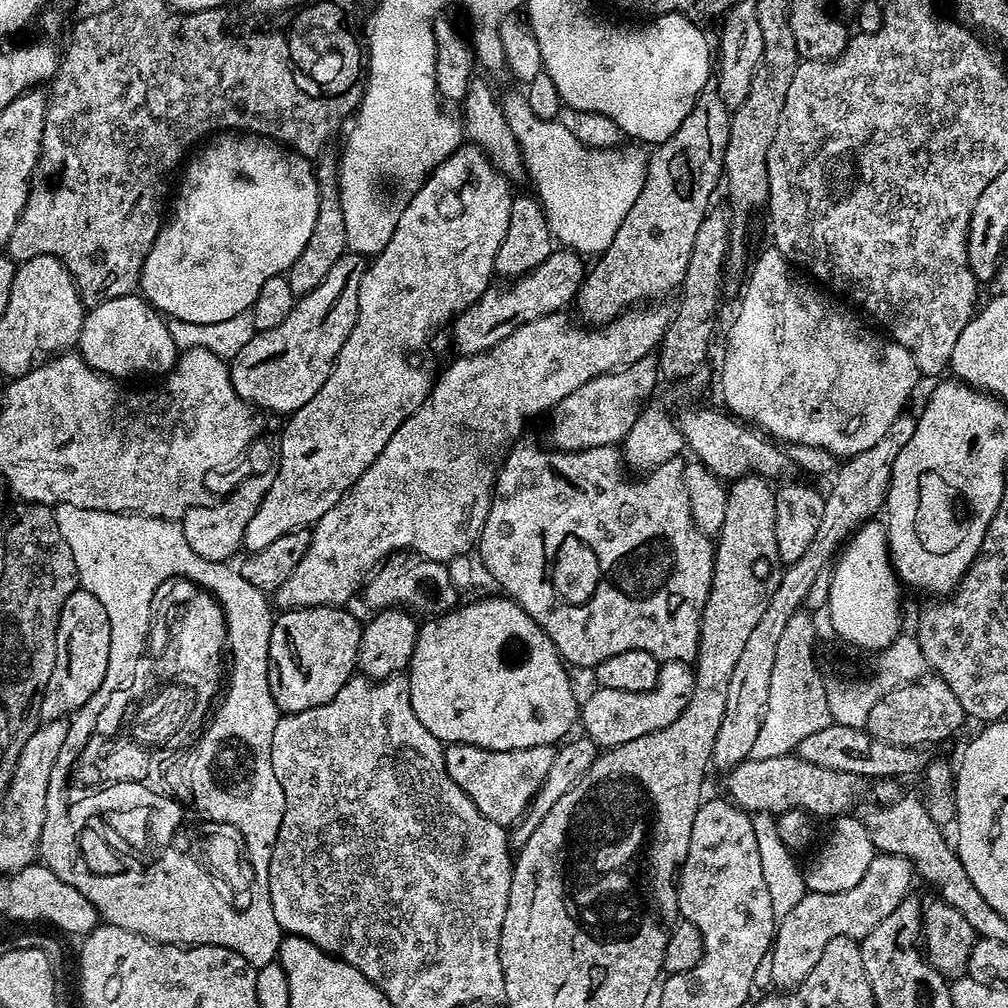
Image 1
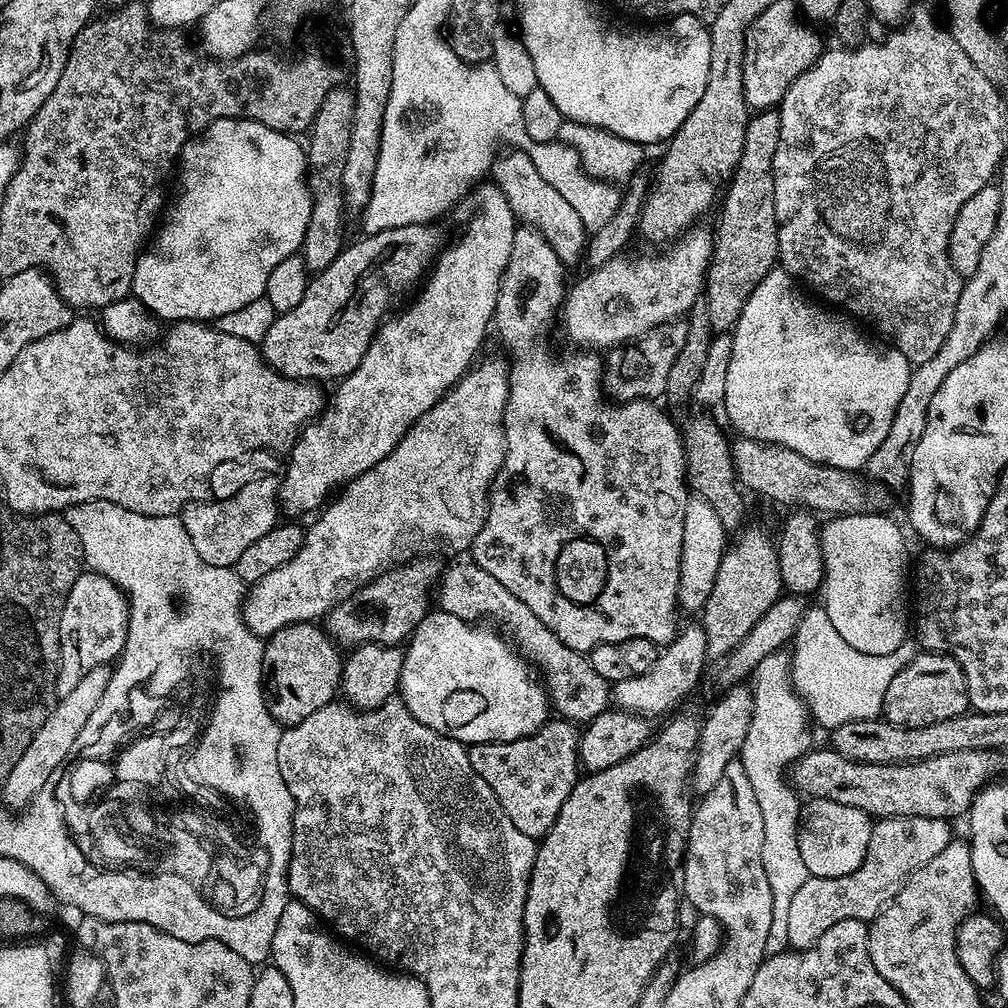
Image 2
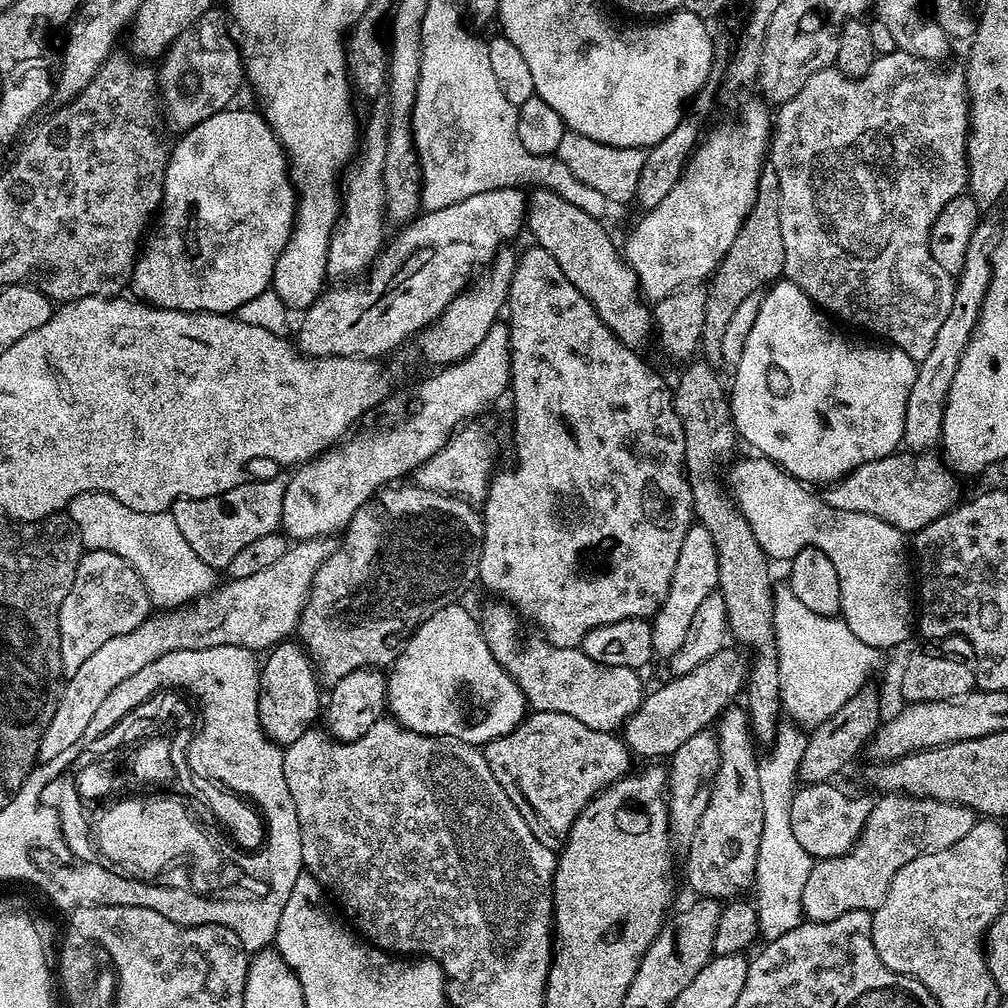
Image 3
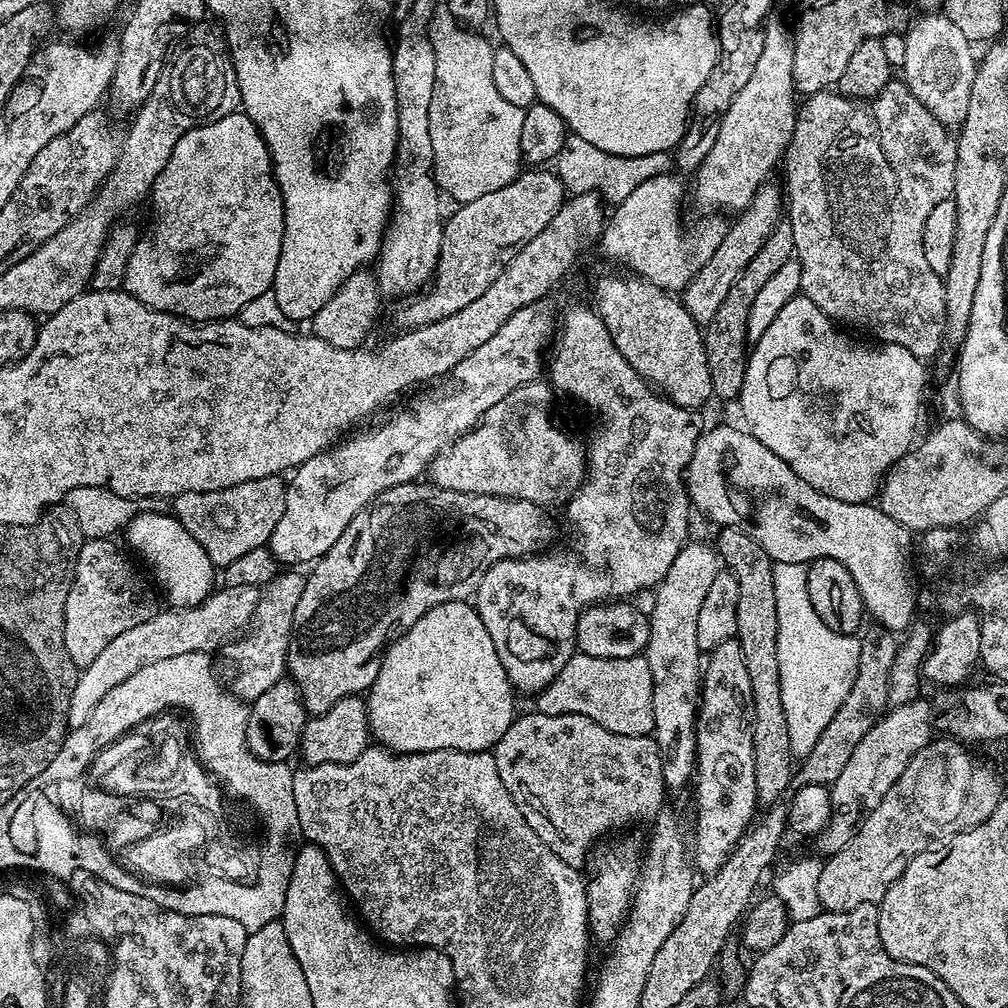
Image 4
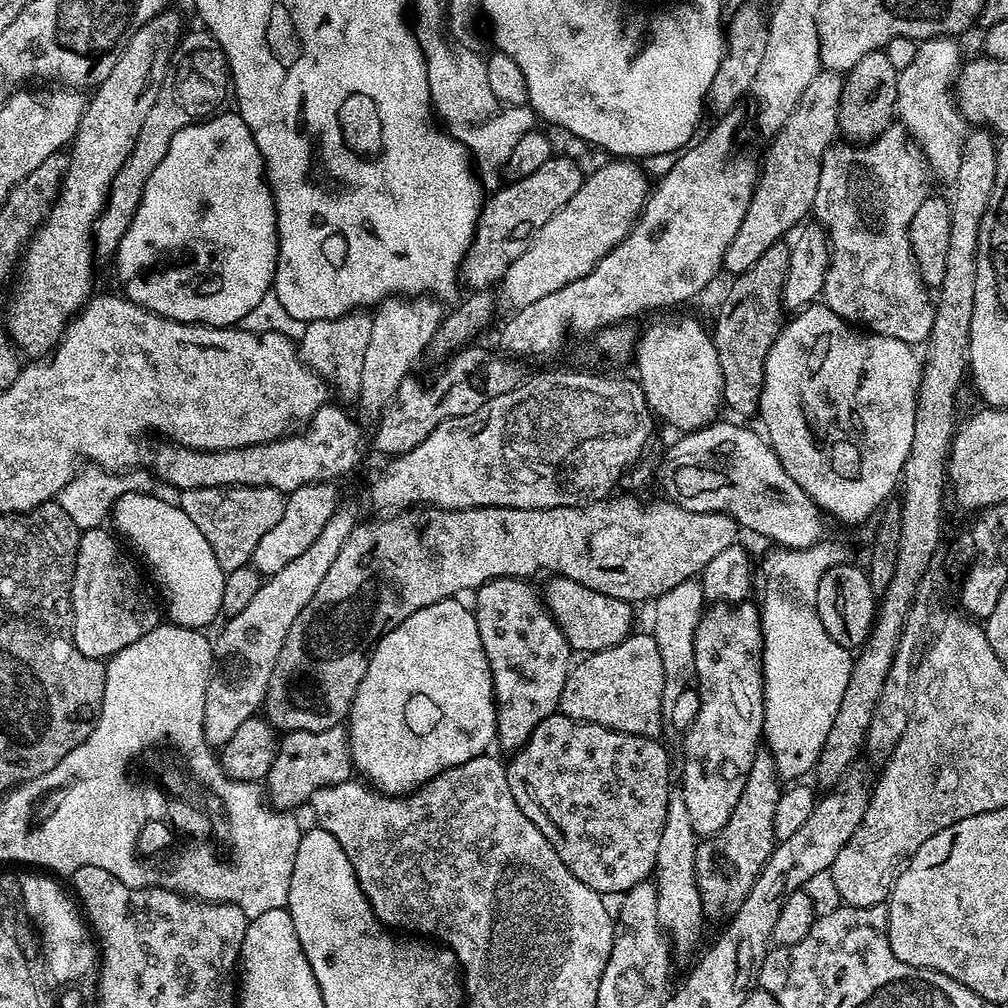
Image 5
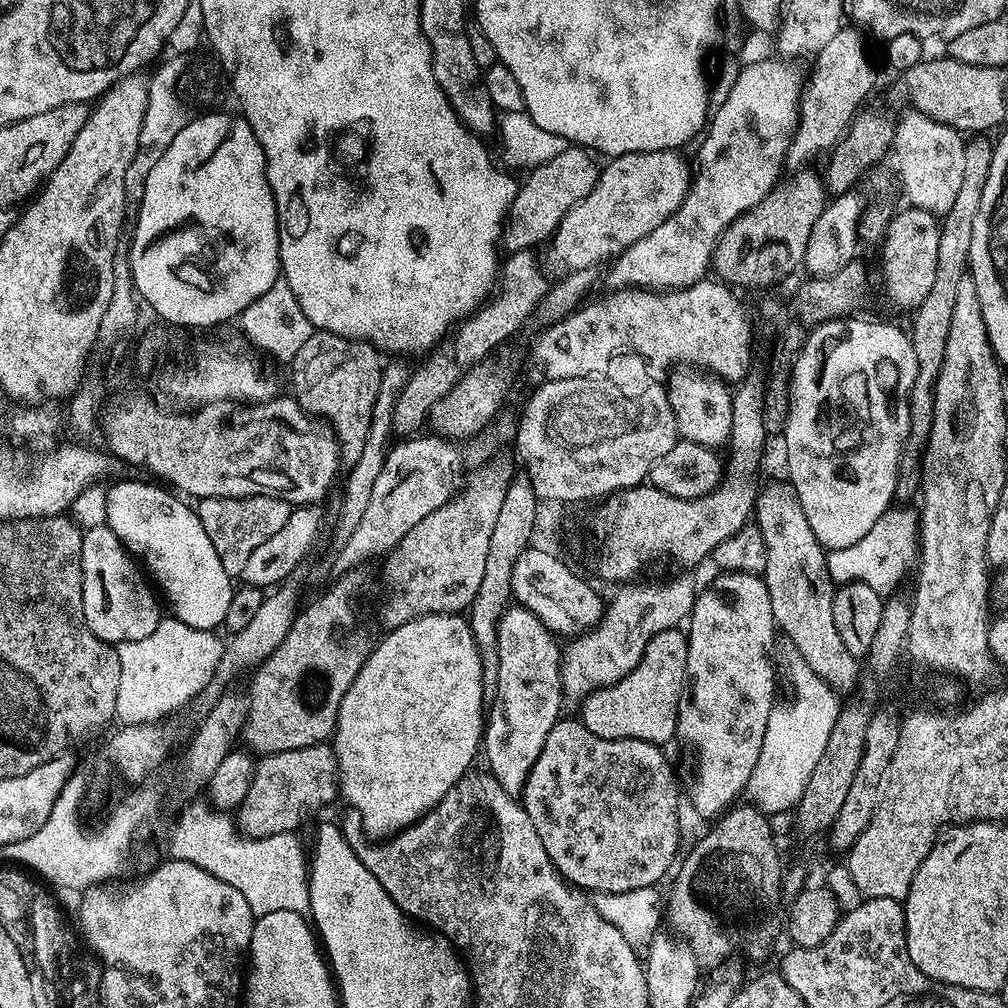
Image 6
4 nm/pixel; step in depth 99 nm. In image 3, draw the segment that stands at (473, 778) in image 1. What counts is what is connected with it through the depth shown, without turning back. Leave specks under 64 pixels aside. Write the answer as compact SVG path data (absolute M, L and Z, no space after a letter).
M529 711L510 735L494 738L489 744L483 745L482 751L490 766L490 774L498 778L498 786L506 790L506 798L510 798L514 806L518 806L518 814L526 818L526 826L530 826L534 838L538 838L542 846L553 850L559 849L568 839L568 831L572 829L584 807L599 792L629 775L634 761L632 752L619 735L599 732L586 726L586 722L578 722L578 718L570 718L570 714L557 712Z

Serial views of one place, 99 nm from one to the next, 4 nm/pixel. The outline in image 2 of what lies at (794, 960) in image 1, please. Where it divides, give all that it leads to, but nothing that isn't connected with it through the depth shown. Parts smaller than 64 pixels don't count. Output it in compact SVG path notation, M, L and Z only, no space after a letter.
M885 816L877 819L872 826L870 844L866 849L862 864L853 873L842 877L816 877L808 879L794 892L787 915L788 942L793 949L809 948L816 939L834 922L854 918L871 922L876 915L902 890L908 875L921 868L930 858L938 858L942 850L952 843L951 823L925 816Z

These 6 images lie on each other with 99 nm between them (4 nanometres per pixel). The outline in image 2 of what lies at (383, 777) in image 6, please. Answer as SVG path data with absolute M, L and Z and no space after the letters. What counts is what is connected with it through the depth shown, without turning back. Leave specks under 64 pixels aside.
M429 611L404 648L399 699L418 722L465 746L534 734L550 719L548 693L539 679L532 680L524 657L503 638L495 627Z

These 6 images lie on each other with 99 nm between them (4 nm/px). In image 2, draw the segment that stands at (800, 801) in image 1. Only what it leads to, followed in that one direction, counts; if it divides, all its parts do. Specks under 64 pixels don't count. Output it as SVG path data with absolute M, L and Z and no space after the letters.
M824 746L817 750L809 750L790 768L790 783L797 793L805 797L830 799L844 806L854 806L871 818L885 816L925 816L948 820L952 816L963 817L968 811L981 788L993 779L996 767L1000 764L1001 753L996 750L968 749L954 750L950 754L938 754L925 760L915 760L909 764L863 764L857 760L846 758L833 752L831 747Z

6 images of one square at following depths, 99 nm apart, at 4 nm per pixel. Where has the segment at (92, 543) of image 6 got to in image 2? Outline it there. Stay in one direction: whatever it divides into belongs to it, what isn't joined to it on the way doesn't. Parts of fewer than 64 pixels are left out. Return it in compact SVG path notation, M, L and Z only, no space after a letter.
M91 570L81 571L80 577L70 586L70 594L66 598L66 606L62 606L60 619L60 665L56 675L57 697L70 694L94 666L109 665L123 653L126 634L128 633L128 601L125 593L110 578Z

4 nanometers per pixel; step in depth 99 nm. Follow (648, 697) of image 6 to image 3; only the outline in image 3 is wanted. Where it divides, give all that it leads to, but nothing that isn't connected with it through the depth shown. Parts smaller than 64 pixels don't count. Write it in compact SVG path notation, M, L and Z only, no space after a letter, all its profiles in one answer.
M507 602L496 603L500 604L488 604L478 612L480 633L486 638L486 646L490 646L490 654L522 690L524 703L531 711L570 714L570 718L578 718L578 722L586 722L586 726L599 732L623 729L646 695L637 669L599 664L579 648L556 648L542 642L539 635L524 640L516 609Z

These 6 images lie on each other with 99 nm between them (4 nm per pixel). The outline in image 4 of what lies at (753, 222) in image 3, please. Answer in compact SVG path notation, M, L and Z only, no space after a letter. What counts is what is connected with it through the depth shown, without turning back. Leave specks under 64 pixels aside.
M782 222L774 230L770 237L763 243L754 256L753 261L739 276L738 281L730 288L725 299L718 306L717 313L711 318L703 329L704 345L706 346L707 362L710 365L711 384L713 395L719 400L735 401L745 384L745 366L747 364L748 339L746 337L747 318L749 309L760 288L776 274L779 268L790 259L793 259L796 247L794 246L794 234L792 226Z

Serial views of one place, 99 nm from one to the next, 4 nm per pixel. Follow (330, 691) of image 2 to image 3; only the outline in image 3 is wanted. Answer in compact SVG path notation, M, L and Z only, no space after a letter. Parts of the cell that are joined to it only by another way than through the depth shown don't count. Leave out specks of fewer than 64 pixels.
M281 642L271 649L263 657L260 664L258 722L262 726L265 736L268 736L274 743L281 746L298 742L298 738L302 738L302 734L306 734L308 729L317 723L318 717L321 715L322 696L320 700L320 688L322 689L322 684L318 679L317 669L314 667L312 659L308 657L307 652L304 651L299 643Z

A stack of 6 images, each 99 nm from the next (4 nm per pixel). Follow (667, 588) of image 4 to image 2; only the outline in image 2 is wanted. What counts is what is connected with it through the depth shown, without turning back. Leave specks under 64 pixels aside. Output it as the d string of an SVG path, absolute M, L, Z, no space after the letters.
M695 494L689 495L684 507L682 522L682 566L678 578L679 611L699 613L704 607L706 598L710 598L710 590L714 590L714 582L720 573L724 549L730 543L729 533L724 531L722 518L718 518L714 506L706 502L706 498Z

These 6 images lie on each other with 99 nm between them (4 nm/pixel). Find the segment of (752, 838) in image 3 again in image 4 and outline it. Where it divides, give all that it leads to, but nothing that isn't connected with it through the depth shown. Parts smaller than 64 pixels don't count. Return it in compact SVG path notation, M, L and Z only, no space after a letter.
M735 638L722 642L707 653L702 668L702 695L696 718L694 788L695 784L694 868L697 873L713 874L719 871L736 844L743 839L758 809L754 786L750 670L746 670L746 654Z

